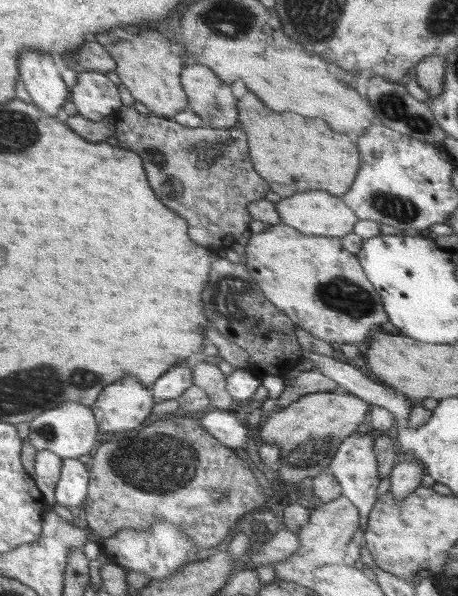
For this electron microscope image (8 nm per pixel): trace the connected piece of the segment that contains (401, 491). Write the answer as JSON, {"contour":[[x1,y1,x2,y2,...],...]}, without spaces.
{"contour":[[417,458,414,461,404,461,396,464,391,471,390,493,394,493,394,499,404,499,412,491,422,485,422,477,426,474,427,466]]}

